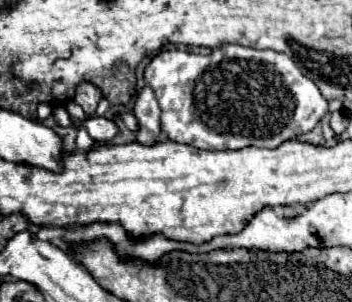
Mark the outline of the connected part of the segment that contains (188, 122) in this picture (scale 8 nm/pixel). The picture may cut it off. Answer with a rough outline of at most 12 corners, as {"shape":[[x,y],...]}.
{"shape":[[163,50],[145,68],[163,132],[277,148],[329,110],[275,50]]}

